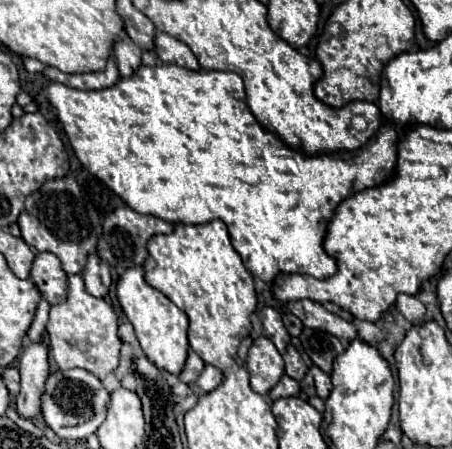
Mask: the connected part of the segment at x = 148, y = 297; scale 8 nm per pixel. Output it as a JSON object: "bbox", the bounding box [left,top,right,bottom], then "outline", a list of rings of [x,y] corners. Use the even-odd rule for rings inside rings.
{"bbox":[116,267,188,375],"outline":[[[130,267],[122,273],[122,277],[116,283],[116,297],[118,303],[122,307],[122,311],[126,313],[126,319],[132,323],[134,333],[140,341],[142,351],[146,353],[146,357],[160,369],[178,375],[182,371],[182,365],[186,363],[188,357],[188,317],[182,309],[178,309],[164,293],[156,291],[154,287],[150,287],[144,279],[144,267]]]}

